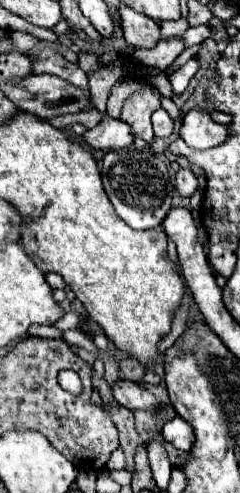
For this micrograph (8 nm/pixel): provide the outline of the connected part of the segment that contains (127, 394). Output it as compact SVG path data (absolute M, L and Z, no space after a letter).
M118 379L112 385L112 395L122 407L132 409L132 411L134 409L158 409L160 407L160 401L150 391L146 391L140 383L134 383L130 379Z

